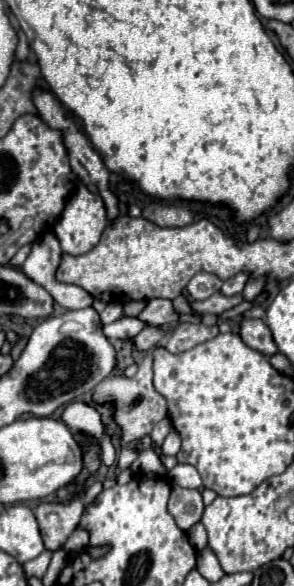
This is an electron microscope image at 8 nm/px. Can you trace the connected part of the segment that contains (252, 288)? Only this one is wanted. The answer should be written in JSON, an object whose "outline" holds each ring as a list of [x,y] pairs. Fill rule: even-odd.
{"outline":[[[254,278],[254,280],[250,280],[250,282],[246,284],[242,296],[244,296],[246,300],[254,300],[254,298],[262,292],[262,288],[266,286],[266,282],[268,282],[266,278]]]}

